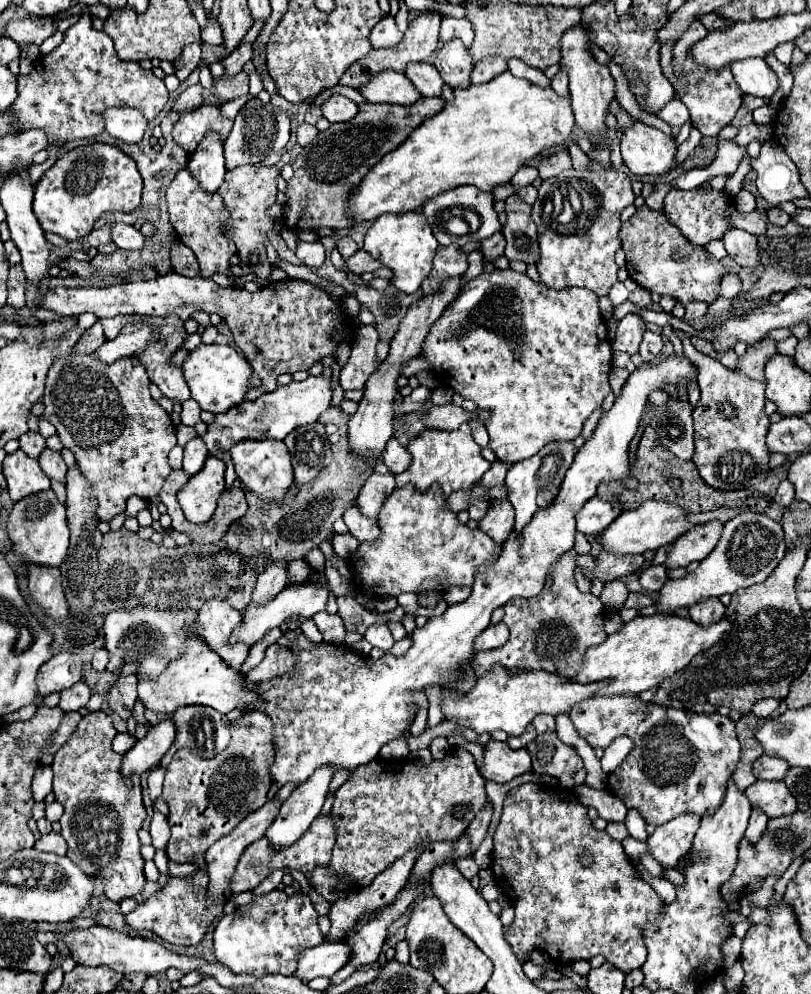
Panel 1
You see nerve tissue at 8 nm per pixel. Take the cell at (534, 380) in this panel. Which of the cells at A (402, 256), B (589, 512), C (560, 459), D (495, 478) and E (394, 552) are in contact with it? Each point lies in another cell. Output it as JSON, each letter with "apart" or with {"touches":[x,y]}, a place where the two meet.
{"A":"apart","B":"apart","C":{"touches":[540,449]},"D":{"touches":[504,461]},"E":"apart"}

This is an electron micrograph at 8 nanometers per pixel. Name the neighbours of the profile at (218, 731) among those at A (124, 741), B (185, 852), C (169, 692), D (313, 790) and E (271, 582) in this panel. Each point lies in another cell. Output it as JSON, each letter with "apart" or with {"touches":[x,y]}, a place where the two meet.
{"A":"apart","B":{"touches":[199,754]},"C":{"touches":[201,705]},"D":"apart","E":"apart"}

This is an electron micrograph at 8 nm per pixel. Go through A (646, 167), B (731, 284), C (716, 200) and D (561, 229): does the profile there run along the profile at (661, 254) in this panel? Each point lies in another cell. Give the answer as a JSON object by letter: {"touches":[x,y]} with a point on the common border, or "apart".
{"A":"apart","B":{"touches":[719,284]},"C":{"touches":[680,230]},"D":{"touches":[619,236]}}

